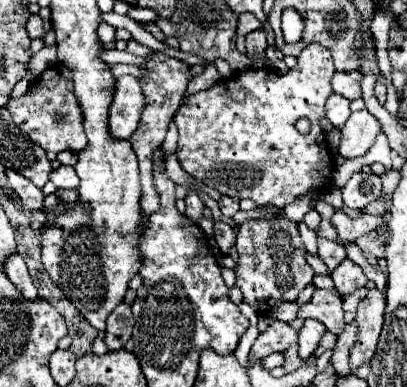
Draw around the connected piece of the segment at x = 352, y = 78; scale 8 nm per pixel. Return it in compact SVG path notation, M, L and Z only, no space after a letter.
M360 70L334 72L332 88L334 88L336 94L342 94L342 96L346 96L348 100L354 100L354 98L360 98L360 96L362 96L360 82L362 82L362 72L360 72Z

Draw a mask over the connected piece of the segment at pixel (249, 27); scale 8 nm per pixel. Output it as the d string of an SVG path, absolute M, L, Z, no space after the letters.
M244 12L244 14L240 14L238 16L238 36L246 36L246 34L250 34L250 32L254 32L254 30L258 30L262 24L260 24L260 20L256 18L256 16L252 16L250 12Z

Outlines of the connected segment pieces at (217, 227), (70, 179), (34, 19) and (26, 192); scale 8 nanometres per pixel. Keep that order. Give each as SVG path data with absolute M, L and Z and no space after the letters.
M214 220L214 238L216 238L222 254L228 254L230 246L234 244L234 230L232 230L232 226L222 222L222 220Z
M60 166L52 170L50 180L54 182L56 188L78 188L78 176L72 166Z
M34 14L34 16L28 18L26 32L28 32L28 36L30 36L32 40L34 40L34 38L44 38L46 32L50 32L50 22L48 22L48 20L42 20L38 14Z
M8 172L8 182L28 210L40 210L44 206L44 192L36 188L28 178L20 176L18 172Z

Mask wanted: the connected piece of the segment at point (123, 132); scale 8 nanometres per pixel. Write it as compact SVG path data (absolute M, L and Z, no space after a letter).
M120 76L110 106L110 132L116 138L130 138L144 110L144 94L134 76Z

